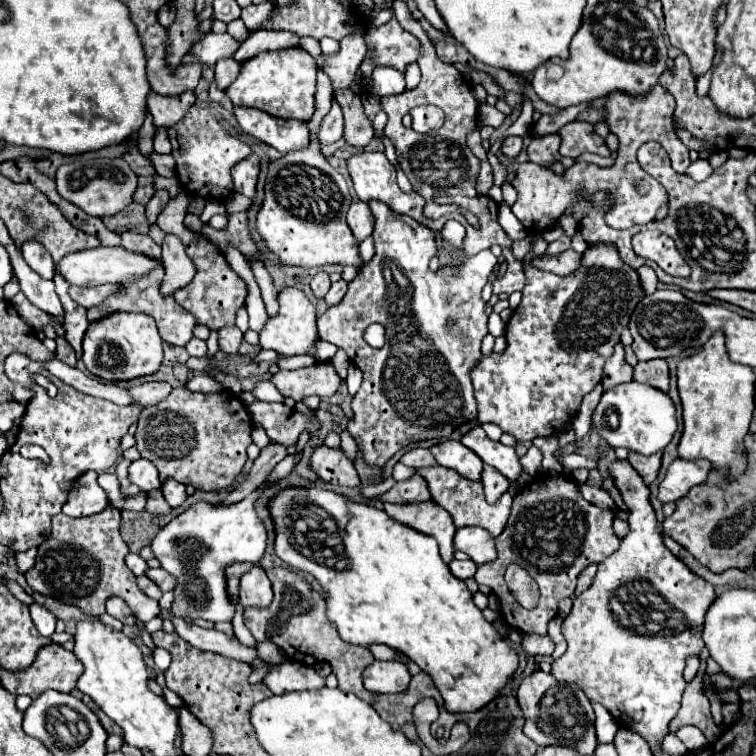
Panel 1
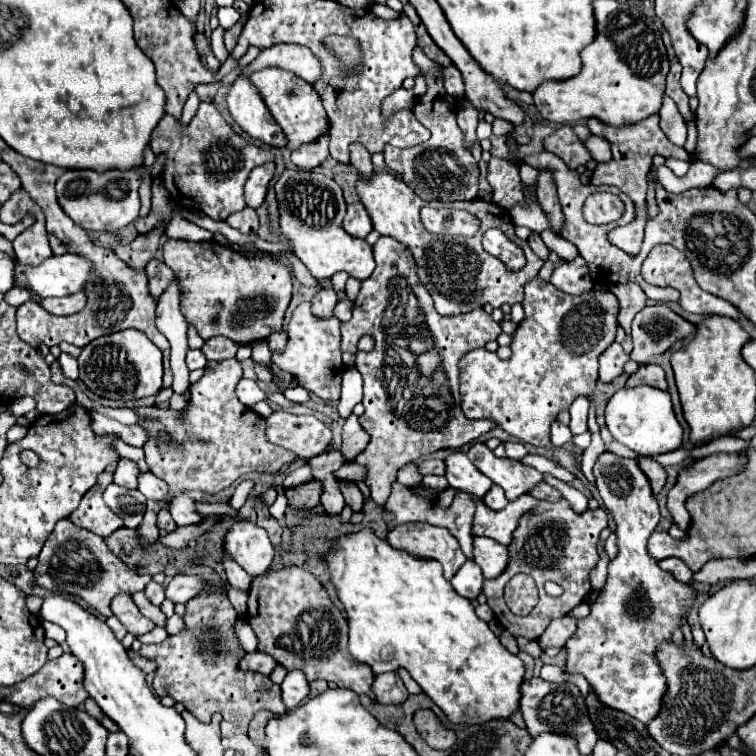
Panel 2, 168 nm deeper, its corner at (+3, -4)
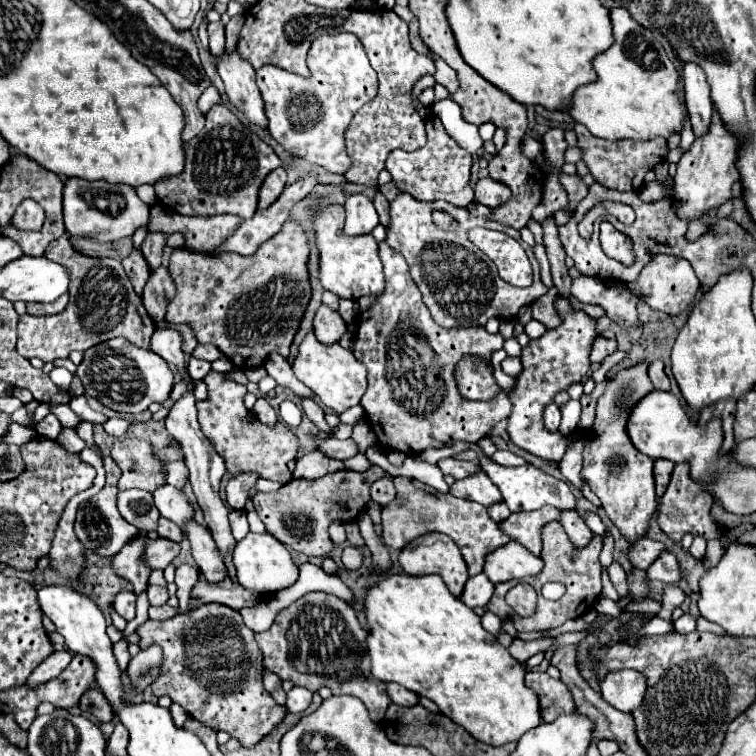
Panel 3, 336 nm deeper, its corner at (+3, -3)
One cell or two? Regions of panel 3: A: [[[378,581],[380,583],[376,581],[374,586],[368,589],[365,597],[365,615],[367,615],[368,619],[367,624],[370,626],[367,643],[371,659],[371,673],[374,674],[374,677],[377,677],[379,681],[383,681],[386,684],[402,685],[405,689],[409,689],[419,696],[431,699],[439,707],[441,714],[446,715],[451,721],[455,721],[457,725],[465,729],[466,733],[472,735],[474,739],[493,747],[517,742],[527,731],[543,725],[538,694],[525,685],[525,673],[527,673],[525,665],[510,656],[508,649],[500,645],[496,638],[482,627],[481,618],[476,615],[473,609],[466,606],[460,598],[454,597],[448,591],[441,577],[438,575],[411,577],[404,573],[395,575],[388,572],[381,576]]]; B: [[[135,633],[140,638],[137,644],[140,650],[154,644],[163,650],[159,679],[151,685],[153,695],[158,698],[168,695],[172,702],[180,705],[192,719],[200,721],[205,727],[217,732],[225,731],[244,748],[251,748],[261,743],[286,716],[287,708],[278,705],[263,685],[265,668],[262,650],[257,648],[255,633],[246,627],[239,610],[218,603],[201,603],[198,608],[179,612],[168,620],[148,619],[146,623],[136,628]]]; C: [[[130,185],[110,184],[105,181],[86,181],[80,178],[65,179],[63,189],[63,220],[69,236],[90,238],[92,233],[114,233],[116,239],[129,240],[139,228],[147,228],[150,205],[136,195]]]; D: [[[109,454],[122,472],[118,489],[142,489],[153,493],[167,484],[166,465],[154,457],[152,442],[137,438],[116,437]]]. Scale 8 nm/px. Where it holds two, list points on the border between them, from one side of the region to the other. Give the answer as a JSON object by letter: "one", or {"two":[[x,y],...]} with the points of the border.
{"A":"one","B":"one","C":"one","D":"one"}

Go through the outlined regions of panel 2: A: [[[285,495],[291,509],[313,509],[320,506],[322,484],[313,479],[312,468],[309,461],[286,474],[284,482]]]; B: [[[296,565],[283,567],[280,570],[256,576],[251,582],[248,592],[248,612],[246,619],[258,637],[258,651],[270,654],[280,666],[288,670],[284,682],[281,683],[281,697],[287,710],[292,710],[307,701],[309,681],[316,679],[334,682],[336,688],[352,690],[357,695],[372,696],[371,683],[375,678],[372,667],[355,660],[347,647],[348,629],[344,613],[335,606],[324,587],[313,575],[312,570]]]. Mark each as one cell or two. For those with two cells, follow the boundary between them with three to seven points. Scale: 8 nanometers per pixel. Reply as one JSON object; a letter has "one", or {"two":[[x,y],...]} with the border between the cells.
{"A":{"two":[[312,479],[296,487],[288,487],[286,489]]},"B":{"two":[[288,671],[296,668],[301,669],[308,681]]}}

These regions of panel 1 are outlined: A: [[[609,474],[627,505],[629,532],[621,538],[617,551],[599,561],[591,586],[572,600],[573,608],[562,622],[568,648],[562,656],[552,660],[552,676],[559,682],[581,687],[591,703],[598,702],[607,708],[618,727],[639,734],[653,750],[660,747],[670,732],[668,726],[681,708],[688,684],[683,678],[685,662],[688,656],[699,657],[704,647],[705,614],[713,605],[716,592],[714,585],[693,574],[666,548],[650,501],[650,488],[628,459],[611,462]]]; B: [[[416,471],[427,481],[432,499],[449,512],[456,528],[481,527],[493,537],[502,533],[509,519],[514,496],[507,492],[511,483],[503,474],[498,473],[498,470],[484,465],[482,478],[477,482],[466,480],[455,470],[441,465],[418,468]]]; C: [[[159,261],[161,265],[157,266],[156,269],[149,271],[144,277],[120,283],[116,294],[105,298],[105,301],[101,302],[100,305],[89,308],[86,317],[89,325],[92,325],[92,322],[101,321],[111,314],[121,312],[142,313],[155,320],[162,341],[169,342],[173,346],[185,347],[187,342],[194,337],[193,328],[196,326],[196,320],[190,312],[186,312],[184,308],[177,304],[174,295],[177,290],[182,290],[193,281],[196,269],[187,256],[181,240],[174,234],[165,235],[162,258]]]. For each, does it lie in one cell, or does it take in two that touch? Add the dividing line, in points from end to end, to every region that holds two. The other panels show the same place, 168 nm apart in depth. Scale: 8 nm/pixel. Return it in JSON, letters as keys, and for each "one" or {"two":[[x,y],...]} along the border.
{"A":"one","B":{"two":[[480,480],[484,496],[488,502],[493,502],[503,493],[506,493]]},"C":{"two":[[161,264],[164,274],[158,287],[159,292],[164,296],[173,296]]}}

